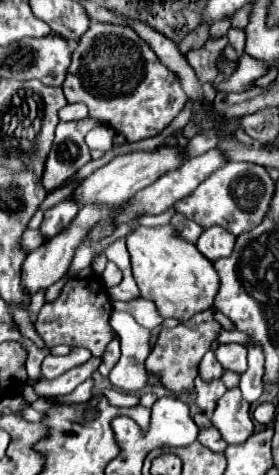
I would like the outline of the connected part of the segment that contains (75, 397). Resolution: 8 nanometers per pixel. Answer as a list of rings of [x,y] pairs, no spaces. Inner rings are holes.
[[[92,378],[87,379],[81,383],[71,394],[66,396],[51,398],[55,402],[64,404],[78,404],[88,402],[92,398],[92,389],[94,386],[94,380]]]

